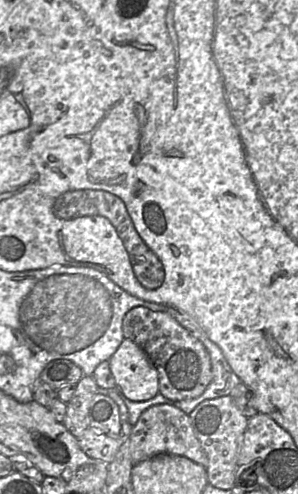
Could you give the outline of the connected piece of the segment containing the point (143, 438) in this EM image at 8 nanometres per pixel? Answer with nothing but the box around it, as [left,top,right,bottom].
[128,404,208,468]

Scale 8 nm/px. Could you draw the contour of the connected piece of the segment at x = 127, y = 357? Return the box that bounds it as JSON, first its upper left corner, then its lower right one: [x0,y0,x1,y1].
[109,339,159,402]

